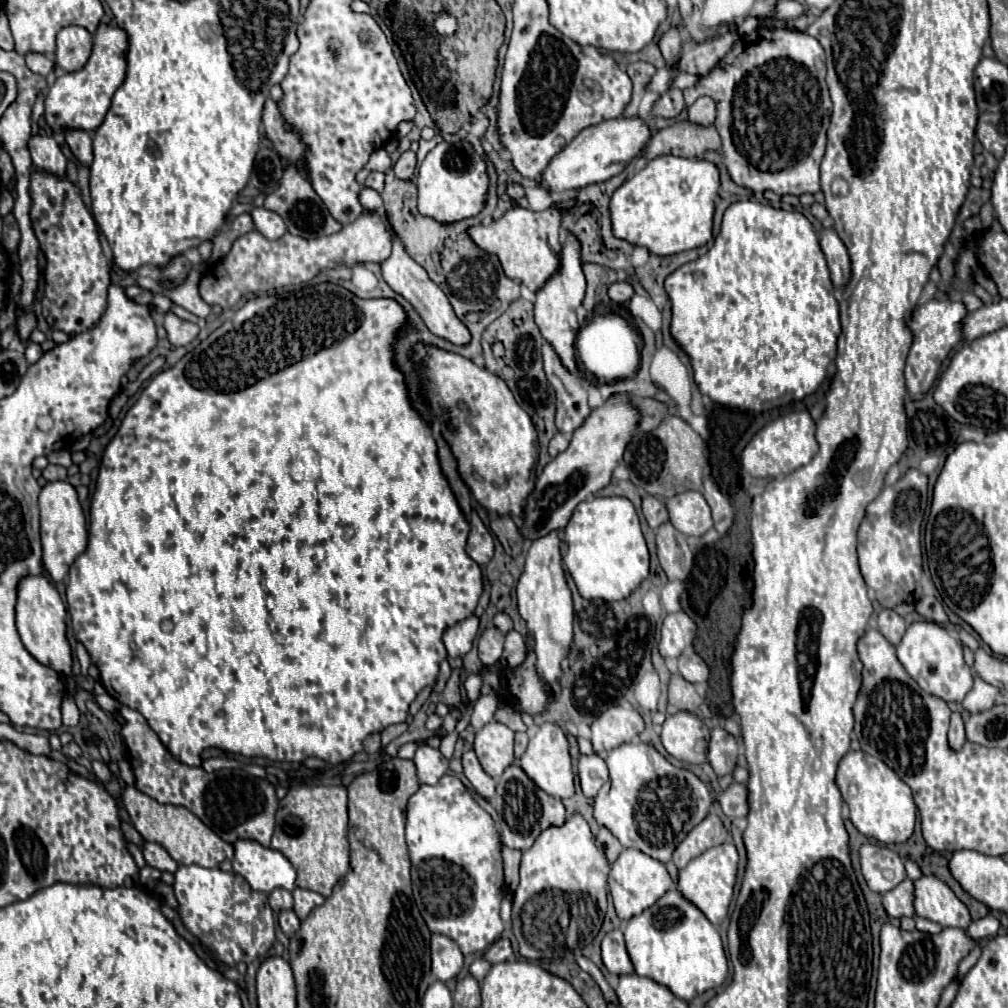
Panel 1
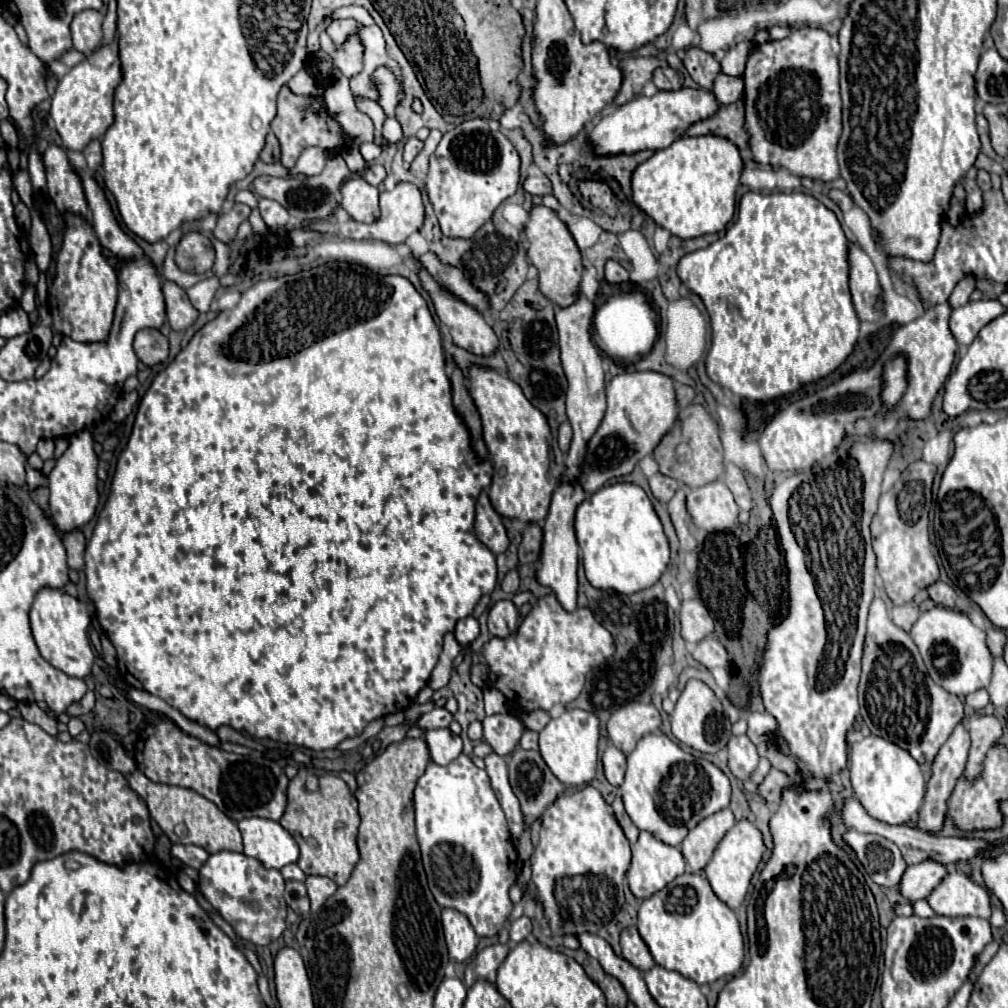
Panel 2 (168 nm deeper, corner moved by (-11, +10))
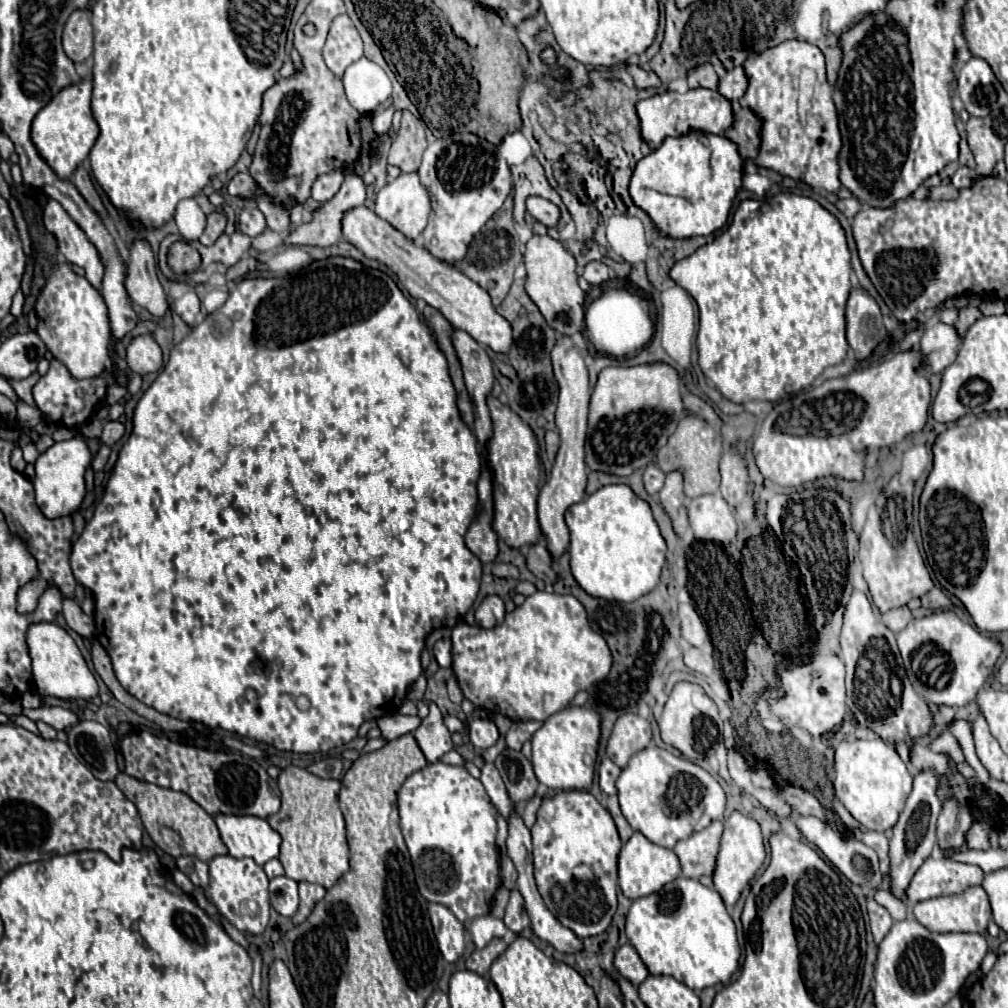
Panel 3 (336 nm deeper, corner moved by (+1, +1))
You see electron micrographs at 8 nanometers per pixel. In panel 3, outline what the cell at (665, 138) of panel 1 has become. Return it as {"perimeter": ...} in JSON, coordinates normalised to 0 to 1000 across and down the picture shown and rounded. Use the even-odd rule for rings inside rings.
{"perimeter":[[[728,102],[728,114],[730,114],[730,120],[728,120],[728,126],[724,126],[720,130],[720,136],[726,138],[732,148],[734,148],[734,154],[738,158],[750,158],[752,154],[752,116],[748,116],[748,112],[744,112],[744,108],[738,108],[734,106],[732,102]]]}

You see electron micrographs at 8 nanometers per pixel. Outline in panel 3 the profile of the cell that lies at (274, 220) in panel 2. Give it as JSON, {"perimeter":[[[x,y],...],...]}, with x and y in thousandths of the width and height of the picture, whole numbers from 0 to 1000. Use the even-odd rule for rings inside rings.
{"perimeter":[[[252,201],[242,203],[242,207],[240,207],[238,215],[236,215],[236,227],[238,227],[238,231],[248,233],[248,235],[252,235],[252,233],[256,233],[256,231],[260,231],[264,227],[264,217],[262,217],[260,209]]]}

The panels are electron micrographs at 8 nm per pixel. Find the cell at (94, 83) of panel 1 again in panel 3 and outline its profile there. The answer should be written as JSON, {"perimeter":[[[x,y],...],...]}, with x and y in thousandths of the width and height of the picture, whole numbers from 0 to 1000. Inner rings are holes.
{"perimeter":[[[79,80],[75,84],[69,84],[69,86],[62,88],[32,120],[30,138],[36,144],[38,154],[63,180],[69,178],[73,168],[87,156],[87,152],[97,136],[97,124],[91,118],[91,110],[89,110],[89,94],[91,94],[89,80]]]}

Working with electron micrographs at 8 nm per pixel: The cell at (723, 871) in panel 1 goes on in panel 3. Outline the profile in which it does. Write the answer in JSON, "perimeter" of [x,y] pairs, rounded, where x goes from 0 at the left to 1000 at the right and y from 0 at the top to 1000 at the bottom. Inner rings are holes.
{"perimeter":[[[728,805],[722,811],[722,816],[716,828],[712,854],[710,854],[710,864],[708,864],[708,880],[716,888],[722,902],[726,902],[726,898],[732,894],[736,882],[744,876],[744,872],[756,860],[758,852],[760,852],[760,842],[758,842],[756,824],[754,824],[752,814],[748,814],[742,809],[736,809],[734,805]]]}

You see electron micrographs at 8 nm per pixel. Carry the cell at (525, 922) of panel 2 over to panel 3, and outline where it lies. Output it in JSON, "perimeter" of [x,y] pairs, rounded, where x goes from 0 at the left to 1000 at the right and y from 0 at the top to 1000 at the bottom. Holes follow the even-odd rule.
{"perimeter":[[[508,882],[506,886],[506,896],[502,900],[502,908],[500,908],[500,916],[504,918],[506,924],[516,926],[520,920],[526,920],[526,912],[520,900],[520,892],[514,886],[514,882]]]}

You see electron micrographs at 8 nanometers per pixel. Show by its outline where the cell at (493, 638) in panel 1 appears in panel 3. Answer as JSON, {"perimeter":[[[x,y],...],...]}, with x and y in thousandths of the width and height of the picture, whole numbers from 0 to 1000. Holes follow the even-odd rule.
{"perimeter":[[[484,590],[472,604],[472,618],[476,622],[488,624],[500,614],[500,596],[494,590]]]}

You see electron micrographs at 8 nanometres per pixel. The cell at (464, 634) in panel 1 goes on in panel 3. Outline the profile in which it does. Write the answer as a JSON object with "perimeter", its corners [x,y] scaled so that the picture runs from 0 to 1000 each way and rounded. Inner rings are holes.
{"perimeter":[[[437,634],[437,636],[431,638],[429,648],[431,648],[431,652],[433,652],[433,656],[435,656],[437,662],[446,662],[448,660],[448,648],[446,648],[446,644],[448,644],[446,634]]]}

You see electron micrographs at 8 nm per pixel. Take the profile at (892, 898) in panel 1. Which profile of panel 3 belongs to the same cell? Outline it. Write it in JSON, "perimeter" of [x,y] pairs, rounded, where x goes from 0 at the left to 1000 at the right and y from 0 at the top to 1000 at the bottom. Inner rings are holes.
{"perimeter":[[[940,848],[921,850],[915,860],[909,864],[905,876],[901,878],[901,894],[911,896],[925,890],[948,888],[960,880],[974,878],[976,864],[968,858],[952,856]]]}

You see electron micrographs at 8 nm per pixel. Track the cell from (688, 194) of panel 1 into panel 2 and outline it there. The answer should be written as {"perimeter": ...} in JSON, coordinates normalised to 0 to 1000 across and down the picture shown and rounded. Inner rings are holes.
{"perimeter":[[[679,135],[663,147],[649,151],[629,169],[627,200],[655,226],[665,228],[677,238],[710,232],[728,214],[734,173],[736,157],[726,141],[714,135]]]}

